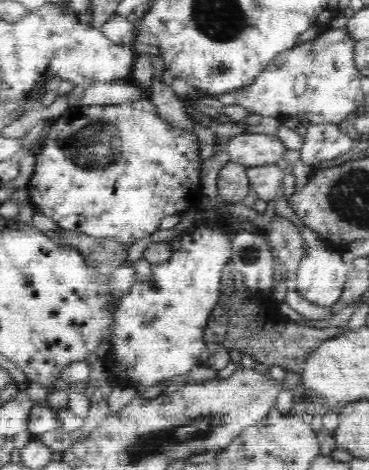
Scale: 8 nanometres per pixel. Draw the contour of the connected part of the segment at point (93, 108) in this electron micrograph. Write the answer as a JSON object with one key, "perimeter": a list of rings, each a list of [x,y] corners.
{"perimeter":[[[151,99],[121,103],[120,105],[72,104],[64,113],[53,119],[49,126],[50,129],[43,141],[43,146],[36,155],[34,173],[32,173],[32,178],[25,188],[27,189],[29,201],[35,207],[35,211],[44,213],[44,215],[52,218],[62,229],[78,230],[82,233],[88,233],[92,237],[114,237],[122,243],[132,244],[158,231],[160,220],[164,219],[166,215],[185,214],[188,210],[198,208],[203,197],[201,169],[204,160],[201,155],[198,137],[196,137],[192,129],[186,129],[185,126],[174,125],[172,122],[166,121],[159,113],[157,105]]]}

